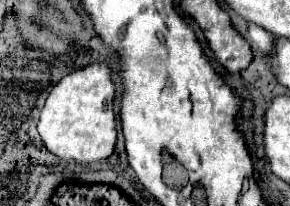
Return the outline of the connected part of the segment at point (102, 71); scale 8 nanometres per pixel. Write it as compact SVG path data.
M94 63L88 67L82 67L70 75L66 75L48 95L46 105L40 113L38 121L38 133L46 145L46 149L60 159L72 159L76 163L94 163L100 159L106 159L114 153L116 147L116 115L114 115L114 81L112 81L112 69L108 63Z

